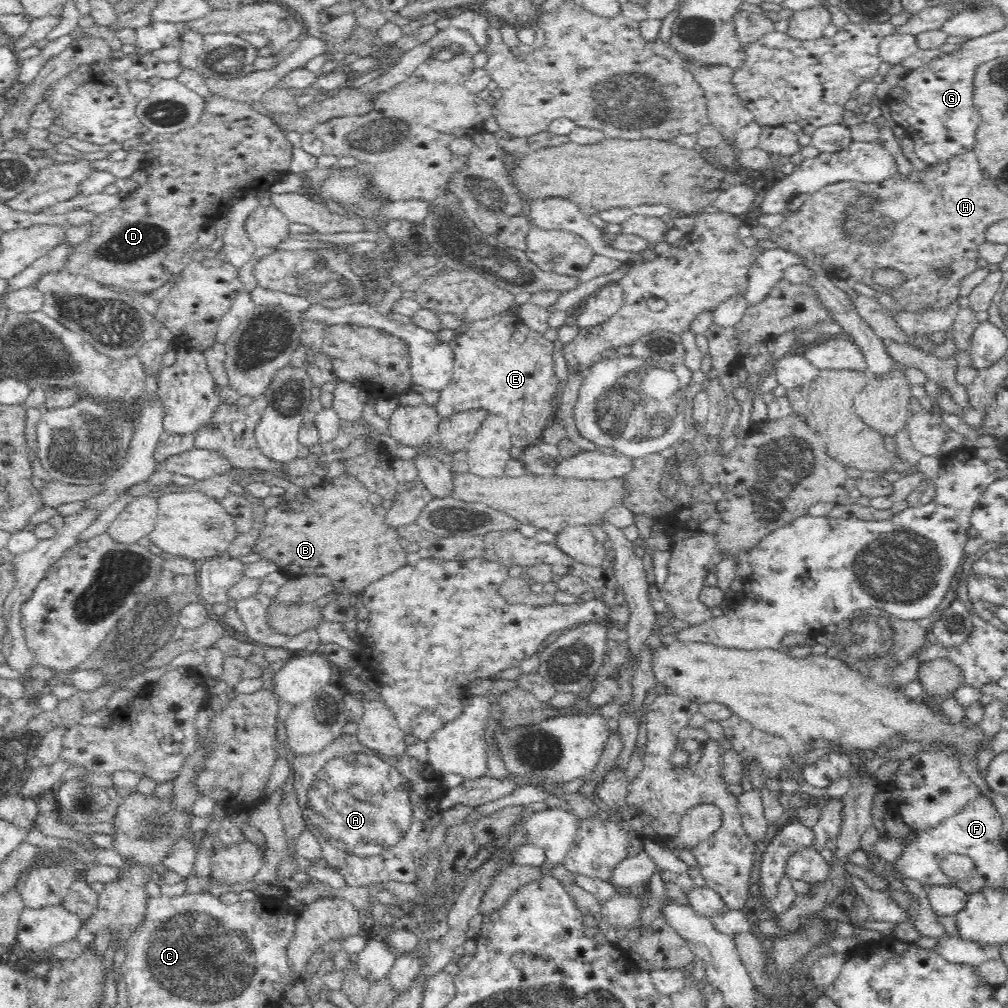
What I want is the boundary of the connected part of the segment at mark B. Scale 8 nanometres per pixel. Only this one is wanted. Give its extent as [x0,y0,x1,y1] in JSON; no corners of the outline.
[252,476,407,595]

